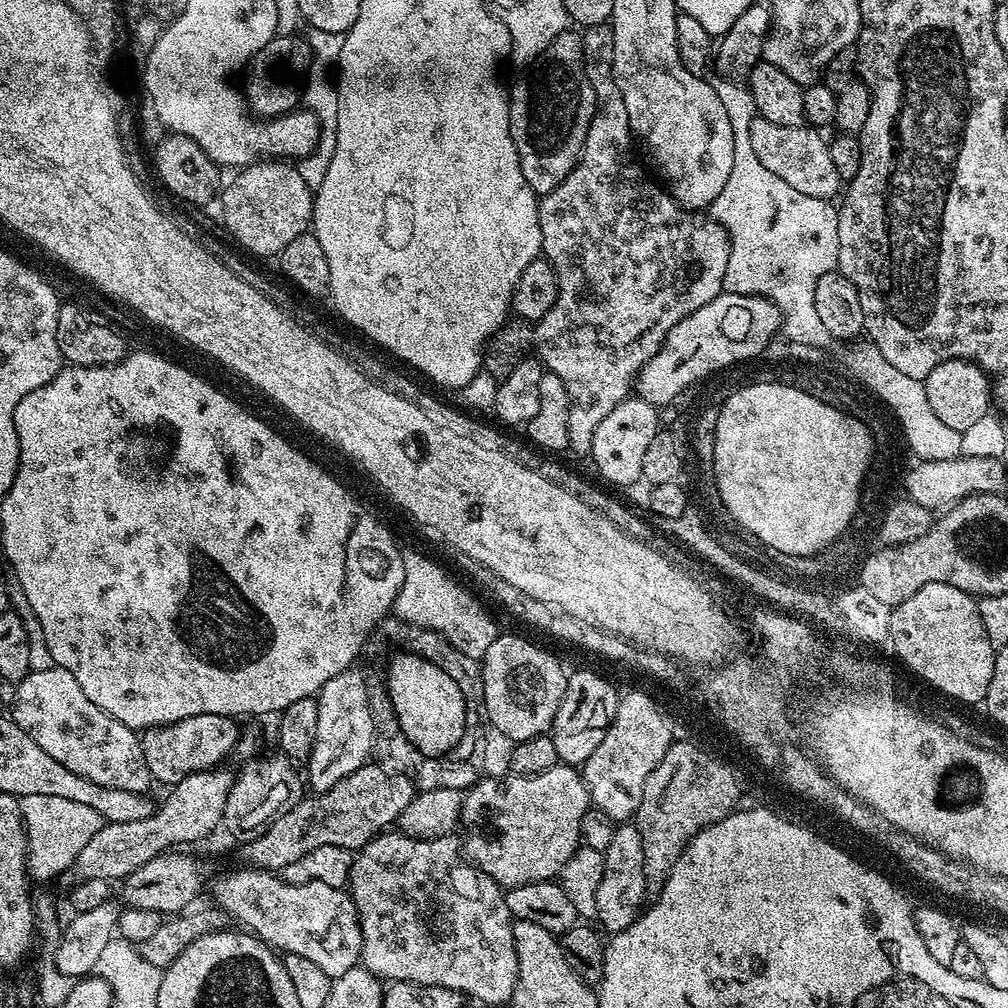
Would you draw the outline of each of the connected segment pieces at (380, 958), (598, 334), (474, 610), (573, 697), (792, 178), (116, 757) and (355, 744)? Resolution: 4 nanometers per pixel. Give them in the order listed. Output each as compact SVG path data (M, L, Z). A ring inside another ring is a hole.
M385 830L375 836L364 848L355 853L352 862L352 873L347 882L356 913L360 919L362 930L362 950L360 959L363 967L375 974L381 981L404 980L410 986L427 986L429 988L449 988L451 992L460 992L469 1001L477 1000L480 1004L507 1005L518 982L518 955L515 953L513 918L504 901L504 892L499 884L495 884L484 872L475 867L462 855L461 845L456 844L455 835L440 836L436 840L419 840L417 836L408 836L399 830Z
M611 23L583 29L580 45L584 48L584 69L586 70L586 78L590 78L590 86L594 90L597 109L590 122L590 130L586 130L584 149L574 170L570 170L570 174L566 174L566 178L559 186L539 197L538 200L540 206L538 218L542 230L540 251L543 259L548 260L552 267L556 297L550 310L546 310L544 317L535 321L534 352L547 371L558 374L558 378L562 378L562 386L566 386L566 394L570 398L568 448L571 451L576 451L580 456L587 457L592 451L594 430L598 430L598 422L602 422L602 418L606 418L606 414L610 414L610 410L614 410L614 406L629 399L640 368L664 344L668 332L674 330L674 326L678 326L678 322L682 322L682 318L694 314L694 310L698 310L698 306L706 306L706 302L710 302L715 296L719 296L721 292L725 291L724 274L726 262L730 260L730 238L728 232L719 222L709 218L703 211L692 211L677 204L676 200L663 187L660 189L654 181L648 180L647 174L640 169L640 164L636 161L635 154L632 153L634 137L626 114L626 102L622 102L622 90L618 90L618 82L614 78L614 34Z
M404 552L404 581L394 605L395 619L434 631L473 661L483 661L490 642L498 635L492 616L459 584L451 580L434 561L420 552Z
M572 672L566 682L566 694L558 706L558 714L554 714L554 722L550 735L554 747L558 749L561 764L583 766L586 758L598 750L602 738L606 738L606 730L616 713L618 691L604 676L596 672Z
M759 115L748 125L750 146L758 162L762 162L762 166L766 166L770 174L778 174L782 182L794 186L794 190L799 190L802 194L831 201L832 196L841 195L842 181L830 159L828 140L820 136L823 135L811 126L777 126L774 122L766 122L766 118Z
M54 666L50 670L31 671L15 688L11 719L26 730L26 734L30 734L30 738L50 754L50 758L62 762L66 770L74 770L74 774L114 790L147 793L148 787L153 787L150 766L146 766L146 757L142 755L139 735L118 722L118 718L94 706L94 702L82 694L82 686L74 682L70 670Z
M350 667L342 674L334 674L334 678L323 684L315 697L318 722L312 753L306 761L306 784L313 793L330 790L330 786L342 782L346 774L354 774L354 770L369 763L371 756L368 755L371 752L373 755L378 731L372 721L372 708L368 705L368 684L363 674L356 671L355 667Z

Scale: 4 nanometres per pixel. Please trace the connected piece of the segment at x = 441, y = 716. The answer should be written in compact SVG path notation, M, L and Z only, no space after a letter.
M412 650L397 651L391 657L392 665L388 668L388 700L396 711L396 724L399 735L404 736L423 756L447 757L451 753L452 746L460 741L466 726L466 702L450 675L437 671L436 662L429 660L427 655L416 657Z

